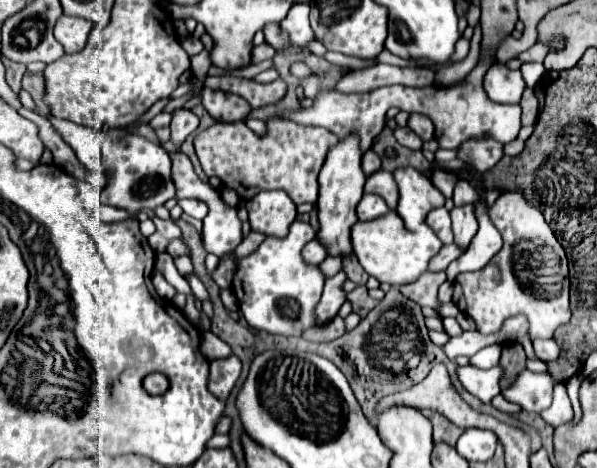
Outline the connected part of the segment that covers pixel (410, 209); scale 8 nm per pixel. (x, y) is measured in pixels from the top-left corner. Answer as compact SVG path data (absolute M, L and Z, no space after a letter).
M400 168L394 172L394 178L400 188L396 212L404 220L406 230L416 230L420 224L424 224L430 210L444 206L446 198L422 172L414 168Z

